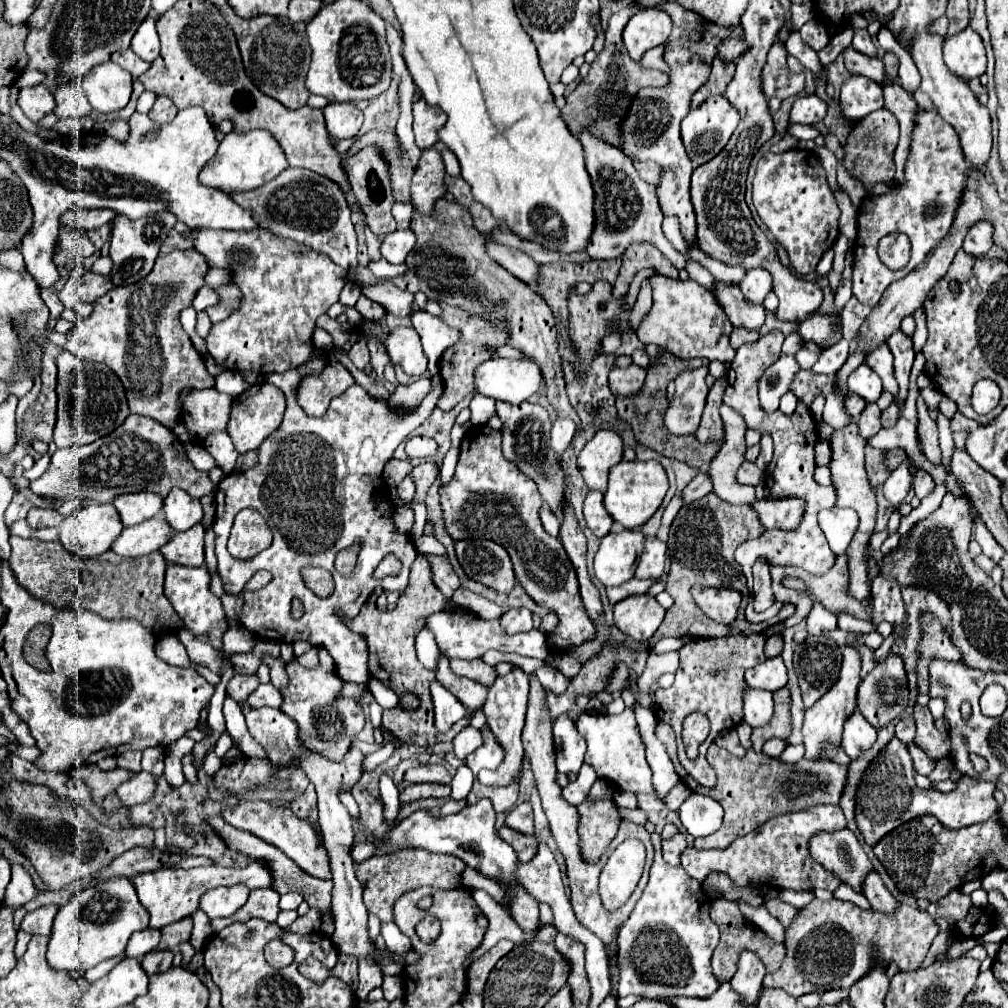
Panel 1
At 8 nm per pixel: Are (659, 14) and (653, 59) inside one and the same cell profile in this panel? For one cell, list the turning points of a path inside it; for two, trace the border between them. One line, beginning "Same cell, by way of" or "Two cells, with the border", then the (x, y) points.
Two cells, with the border (639, 62), (641, 56), (645, 52), (652, 50), (654, 47), (664, 45)

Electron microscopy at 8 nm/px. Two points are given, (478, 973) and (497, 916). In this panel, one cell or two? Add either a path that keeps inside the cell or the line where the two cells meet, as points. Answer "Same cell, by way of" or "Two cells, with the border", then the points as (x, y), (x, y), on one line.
Two cells, with the border (468, 967), (501, 940), (513, 941), (514, 945)

